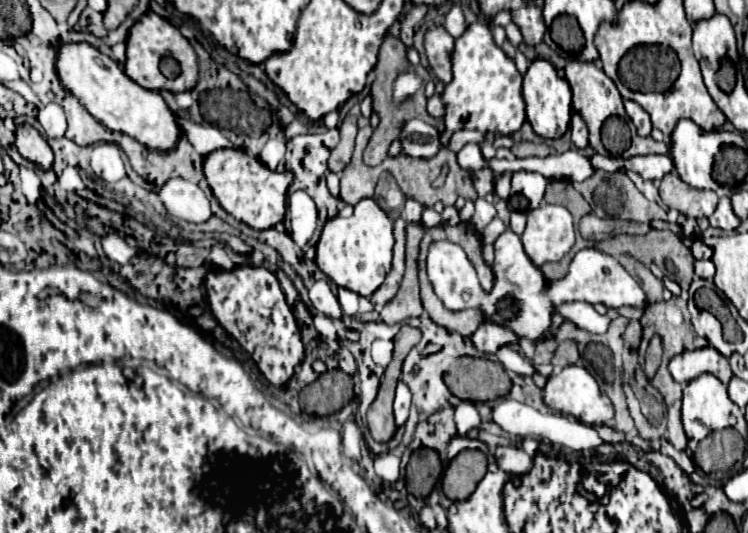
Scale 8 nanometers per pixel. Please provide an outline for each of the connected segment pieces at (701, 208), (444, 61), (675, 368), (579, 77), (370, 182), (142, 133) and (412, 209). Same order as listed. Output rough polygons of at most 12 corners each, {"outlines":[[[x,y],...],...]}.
{"outlines":[[[676,172],[662,178],[660,198],[690,218],[718,206],[712,190],[696,190]],[[442,26],[428,30],[426,56],[444,84],[452,80],[454,38]],[[716,348],[684,350],[668,364],[672,378],[686,386],[702,374],[728,384],[728,358]],[[568,62],[574,110],[604,154],[601,128],[626,117],[616,84],[596,64]],[[372,126],[358,130],[352,162],[340,176],[340,198],[352,206],[372,198],[382,164],[362,162]],[[90,44],[60,46],[60,82],[106,128],[172,152],[182,128],[156,90]],[[408,198],[404,208],[406,222],[420,220],[420,206],[416,200]]]}

